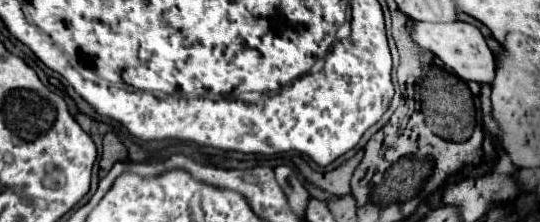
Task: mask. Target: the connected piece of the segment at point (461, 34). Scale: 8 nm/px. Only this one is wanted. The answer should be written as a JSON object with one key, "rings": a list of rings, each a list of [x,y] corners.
{"rings":[[[416,21],[411,25],[412,41],[420,49],[428,50],[441,58],[445,63],[445,69],[451,73],[457,73],[463,81],[477,81],[477,83],[493,83],[495,79],[495,59],[491,49],[487,47],[485,37],[481,31],[463,21],[455,23],[433,23],[428,25],[426,22]]]}

